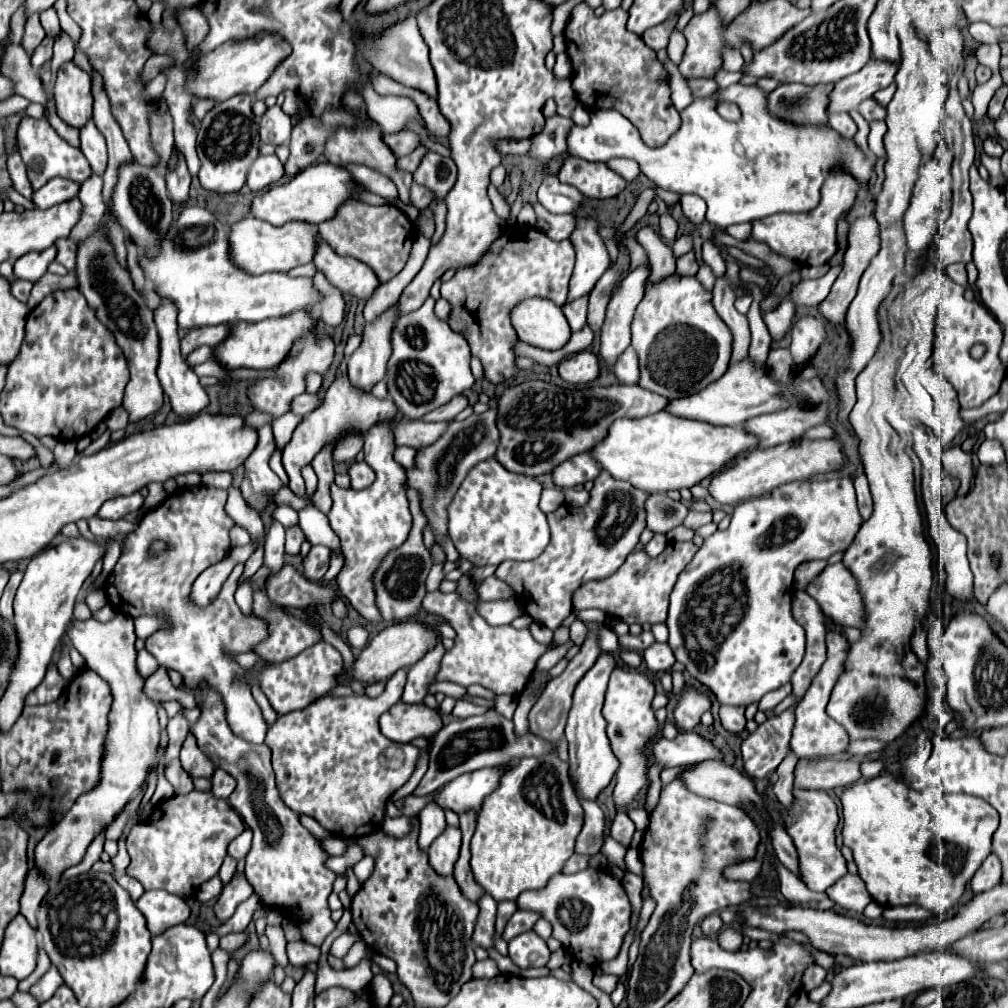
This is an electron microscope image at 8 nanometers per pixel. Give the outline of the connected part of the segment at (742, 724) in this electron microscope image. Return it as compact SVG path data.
M720 706L720 720L722 726L732 732L732 734L742 734L746 728L746 718L744 718L744 708L728 708Z

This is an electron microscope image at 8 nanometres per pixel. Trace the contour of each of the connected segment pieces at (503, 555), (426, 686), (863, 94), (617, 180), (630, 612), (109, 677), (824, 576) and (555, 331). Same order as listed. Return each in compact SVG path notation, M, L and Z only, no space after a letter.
M488 458L488 460L480 462L478 466L474 466L446 508L448 534L450 534L456 550L462 556L466 556L474 566L486 566L486 564L498 566L504 560L532 560L532 558L540 556L540 552L546 548L546 544L550 540L546 514L538 506L540 492L542 492L542 486L536 478L508 472L496 458Z
M438 640L434 648L430 648L414 666L408 668L408 682L402 700L424 700L430 694L430 684L436 682L442 656L444 646L442 640Z
M870 60L860 72L846 76L836 82L828 94L828 114L834 112L850 112L858 108L858 104L870 98L874 92L894 84L894 76L898 72L898 64L876 64Z
M576 156L566 158L558 178L560 182L578 188L584 196L590 198L612 198L626 186L626 182L604 162L586 162Z
M668 542L666 550L650 558L644 550L632 552L628 560L614 572L612 576L596 582L588 582L582 588L578 588L574 596L574 608L584 610L584 608L600 608L610 616L616 616L624 620L626 624L658 624L666 622L666 612L668 612L668 594L678 578L678 574L688 566L688 562L694 558L698 552L698 546L694 542Z
M116 614L110 622L98 622L94 618L72 618L68 628L70 644L84 656L86 666L110 684L112 710L108 714L108 734L104 742L104 756L98 784L78 796L72 810L58 820L36 846L34 862L48 872L50 882L60 880L60 872L78 864L90 842L116 818L116 814L128 804L128 800L140 790L150 768L158 764L158 740L160 724L156 716L156 704L142 692L144 680L136 672L136 648L134 648L134 624L130 616Z
M842 562L828 564L806 586L806 592L834 622L854 628L864 626L864 606L856 588L856 580Z
M546 298L524 300L512 312L512 324L516 324L522 342L542 350L560 350L570 340L570 326L562 308Z

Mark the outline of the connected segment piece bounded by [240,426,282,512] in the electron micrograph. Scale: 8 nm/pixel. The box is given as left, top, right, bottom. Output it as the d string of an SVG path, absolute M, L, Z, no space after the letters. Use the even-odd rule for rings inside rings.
M270 426L258 428L260 444L252 452L252 456L244 462L244 480L240 492L250 508L256 512L264 512L274 500L272 496L282 488L280 478L270 468L270 456L276 452L276 440Z

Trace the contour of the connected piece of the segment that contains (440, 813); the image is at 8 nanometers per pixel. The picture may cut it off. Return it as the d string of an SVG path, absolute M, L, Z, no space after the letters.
M426 804L426 808L418 814L420 820L420 836L418 836L418 846L422 852L428 852L430 844L446 830L446 818L444 810L436 808L436 804Z

